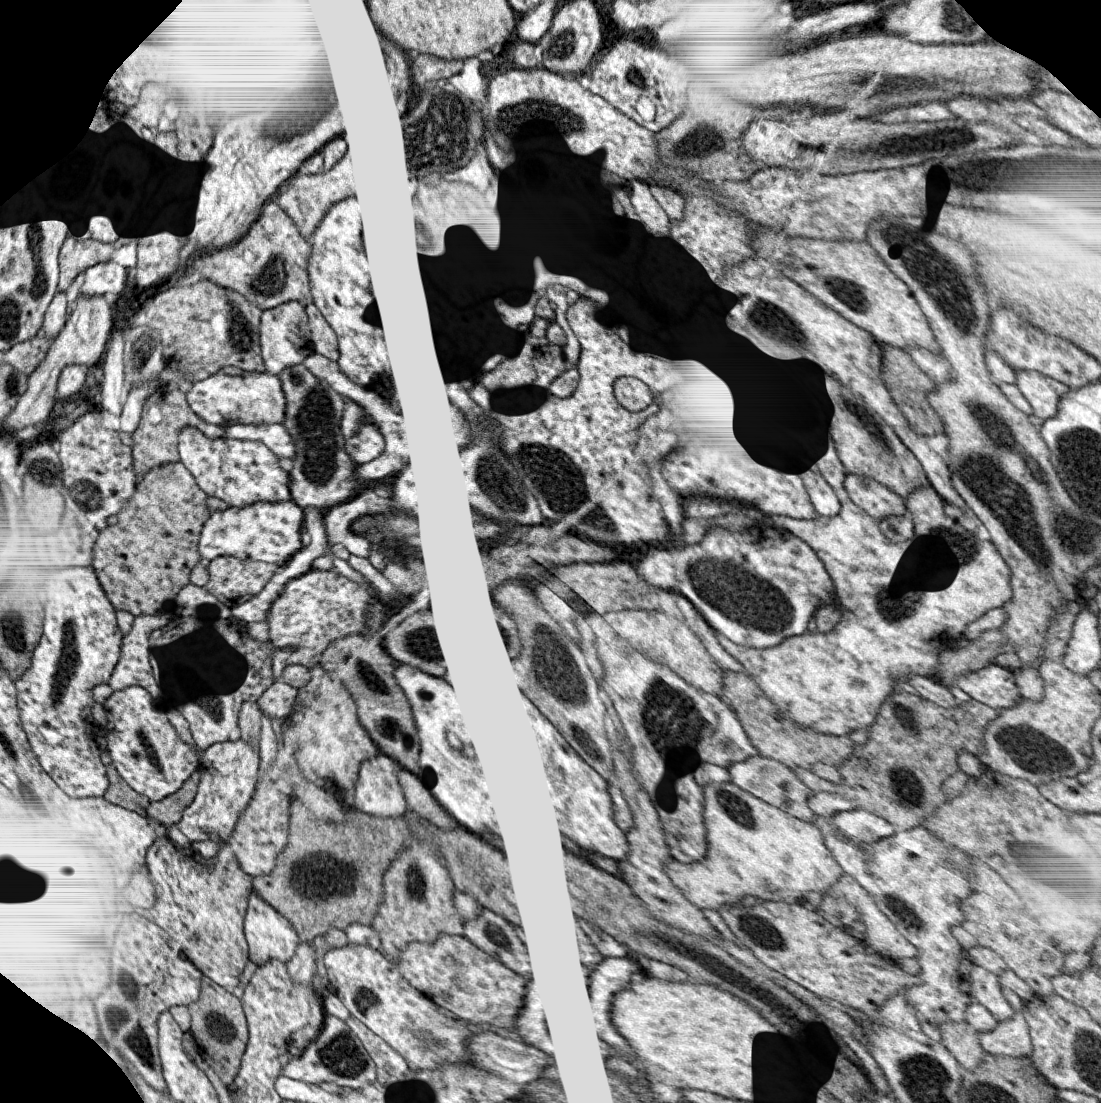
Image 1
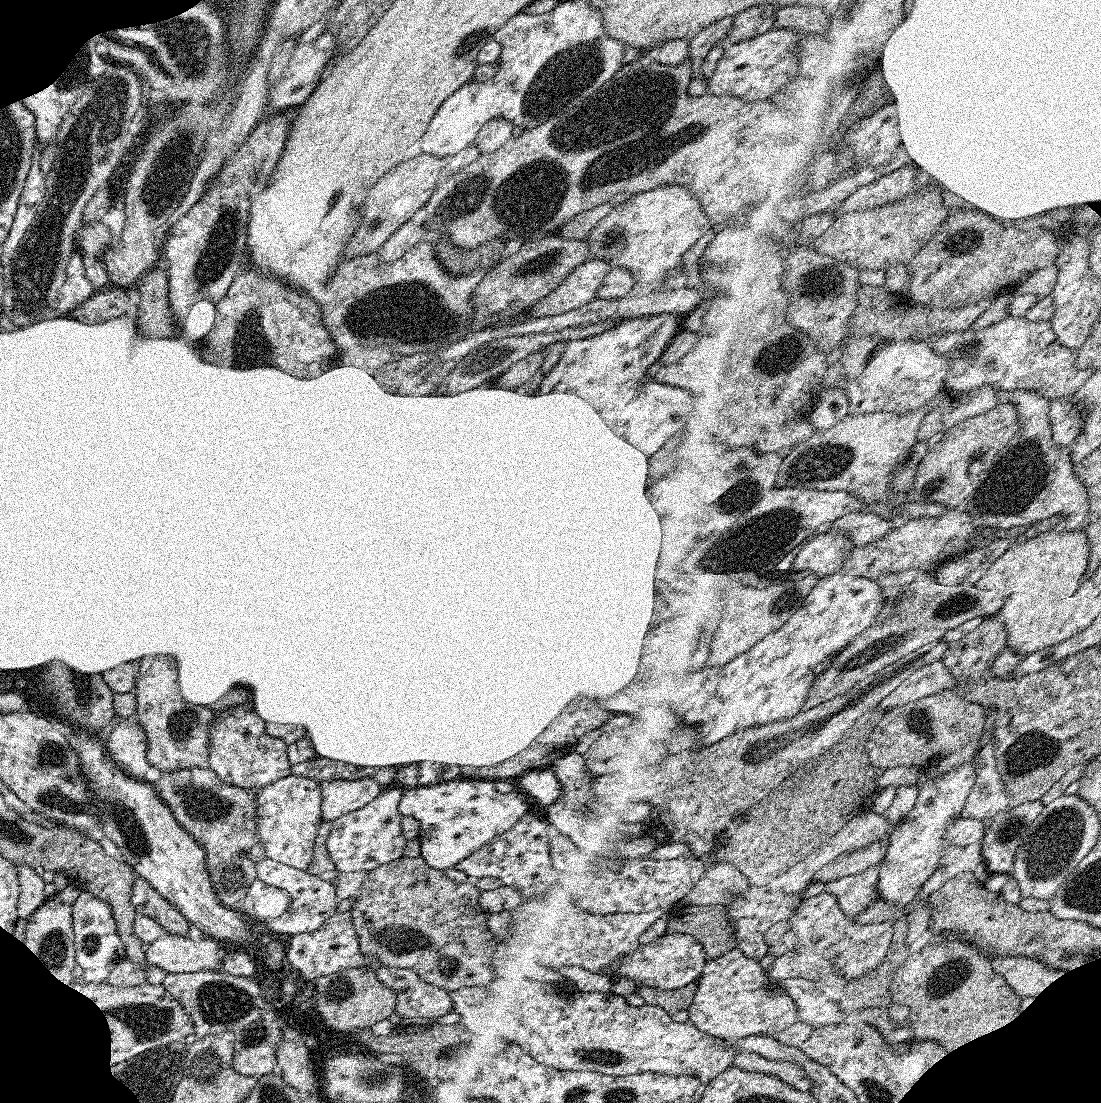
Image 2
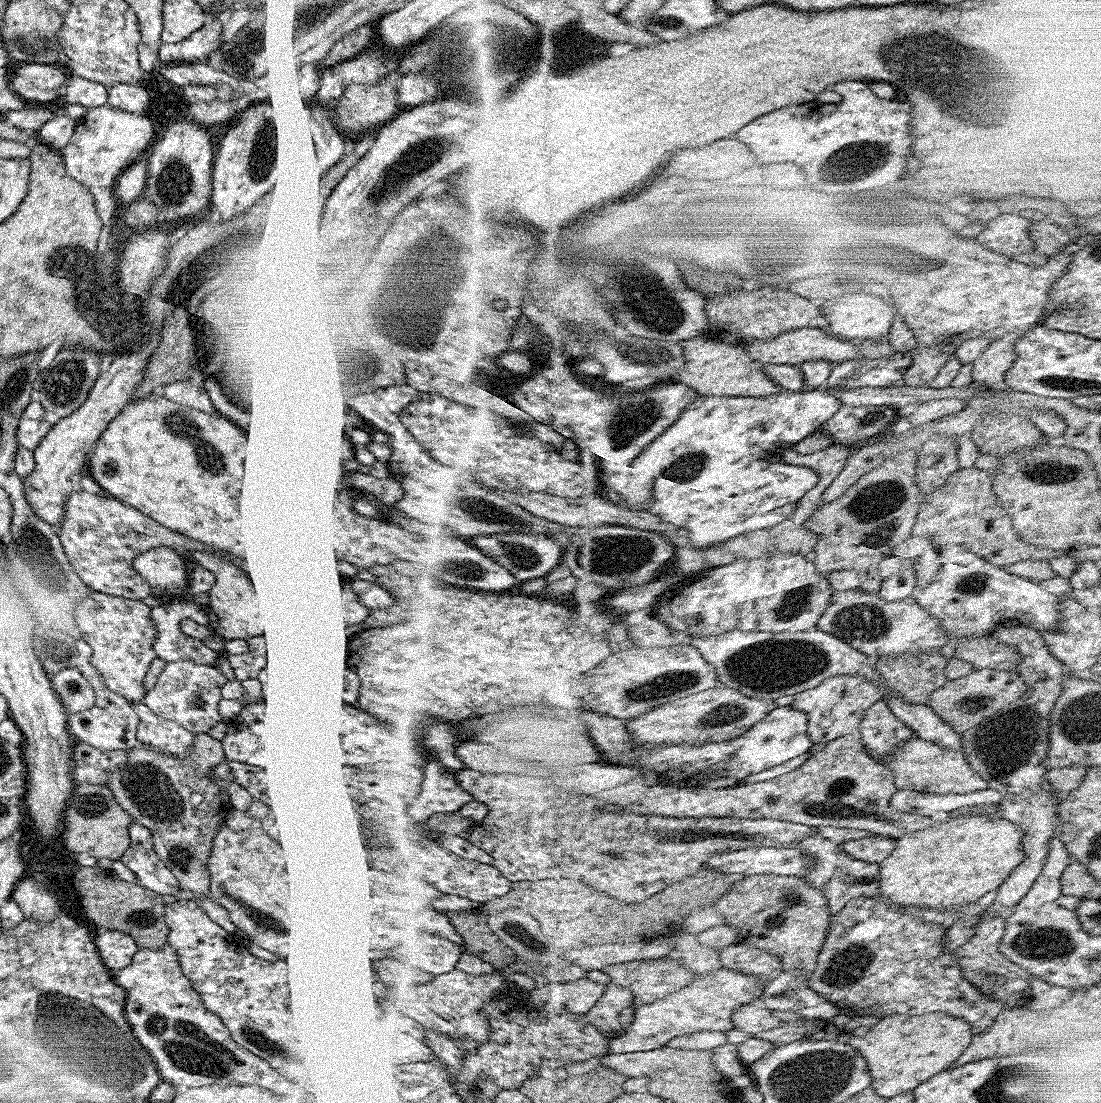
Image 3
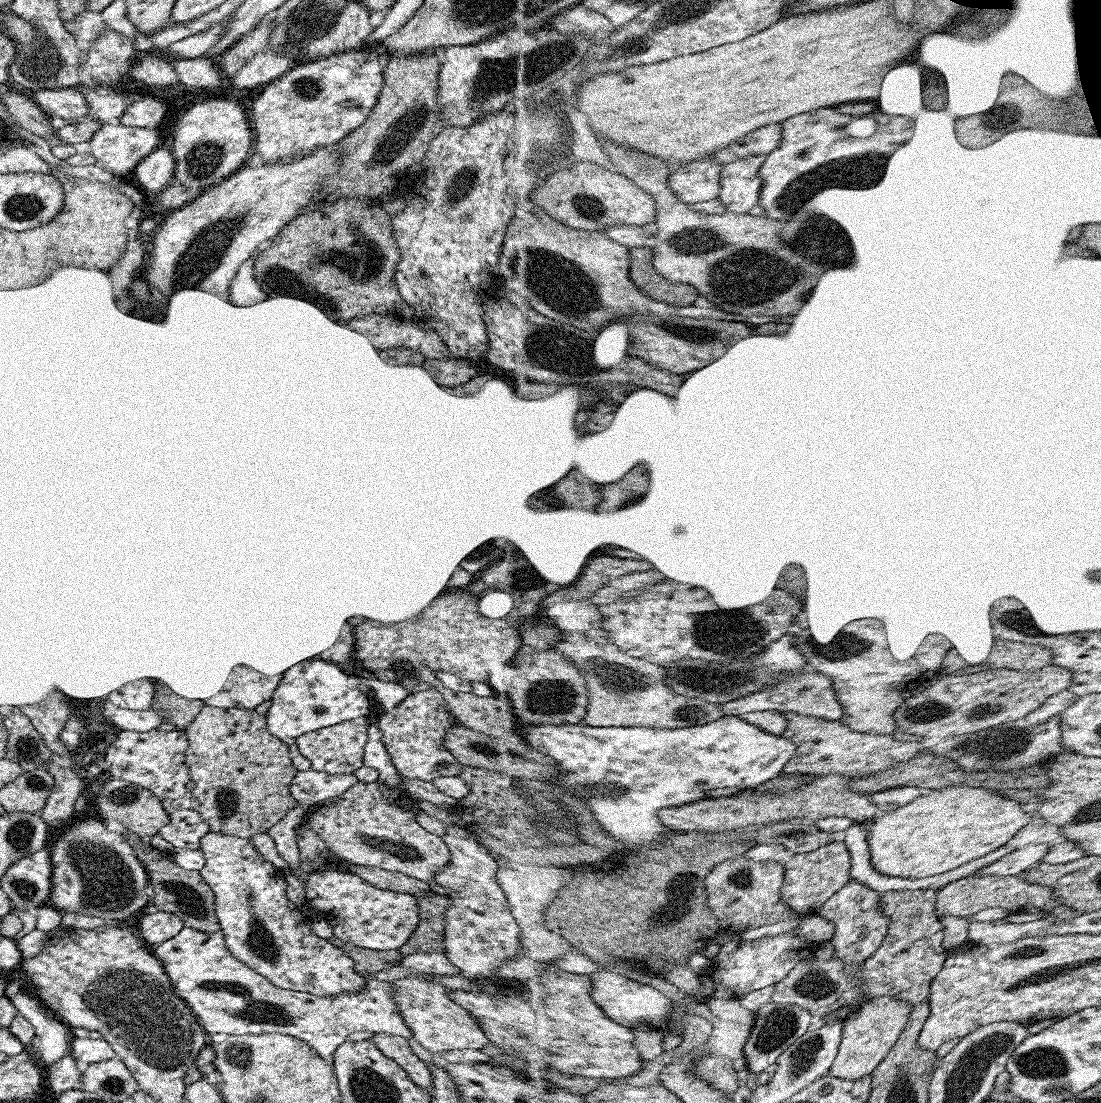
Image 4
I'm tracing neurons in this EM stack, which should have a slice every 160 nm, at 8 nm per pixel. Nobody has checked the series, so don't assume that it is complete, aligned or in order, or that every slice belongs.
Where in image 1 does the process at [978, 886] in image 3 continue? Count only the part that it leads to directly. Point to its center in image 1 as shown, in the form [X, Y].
[702, 1037]

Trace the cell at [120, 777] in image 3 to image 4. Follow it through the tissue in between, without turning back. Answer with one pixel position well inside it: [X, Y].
[243, 778]

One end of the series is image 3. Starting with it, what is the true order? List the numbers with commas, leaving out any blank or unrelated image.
3, 2, 4, 1

